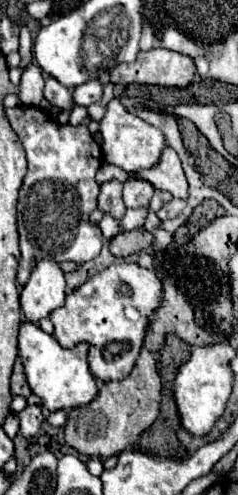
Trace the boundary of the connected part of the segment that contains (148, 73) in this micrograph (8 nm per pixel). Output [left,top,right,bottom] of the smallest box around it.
[110,49,194,87]

